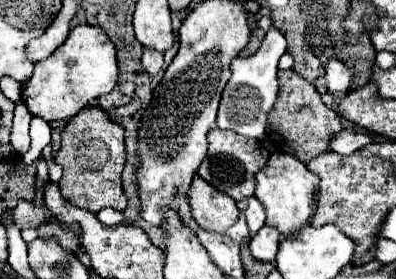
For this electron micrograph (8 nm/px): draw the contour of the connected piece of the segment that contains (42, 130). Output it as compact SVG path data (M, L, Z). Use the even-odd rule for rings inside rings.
M34 117L30 123L29 135L31 139L31 149L23 155L23 163L25 163L25 165L27 165L27 163L33 163L33 161L41 155L43 147L49 145L49 141L51 141L51 127L49 127L49 123L45 123L45 120L41 119L41 117Z

